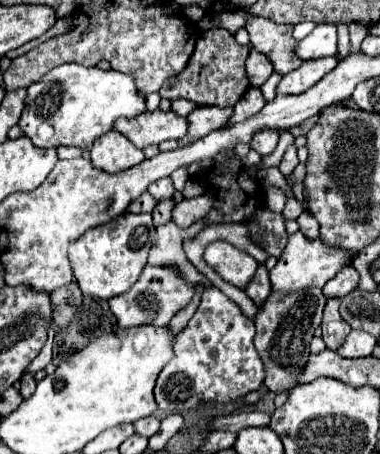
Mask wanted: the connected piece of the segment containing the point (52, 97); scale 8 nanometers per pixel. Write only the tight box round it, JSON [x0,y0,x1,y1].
[19,63,145,149]

